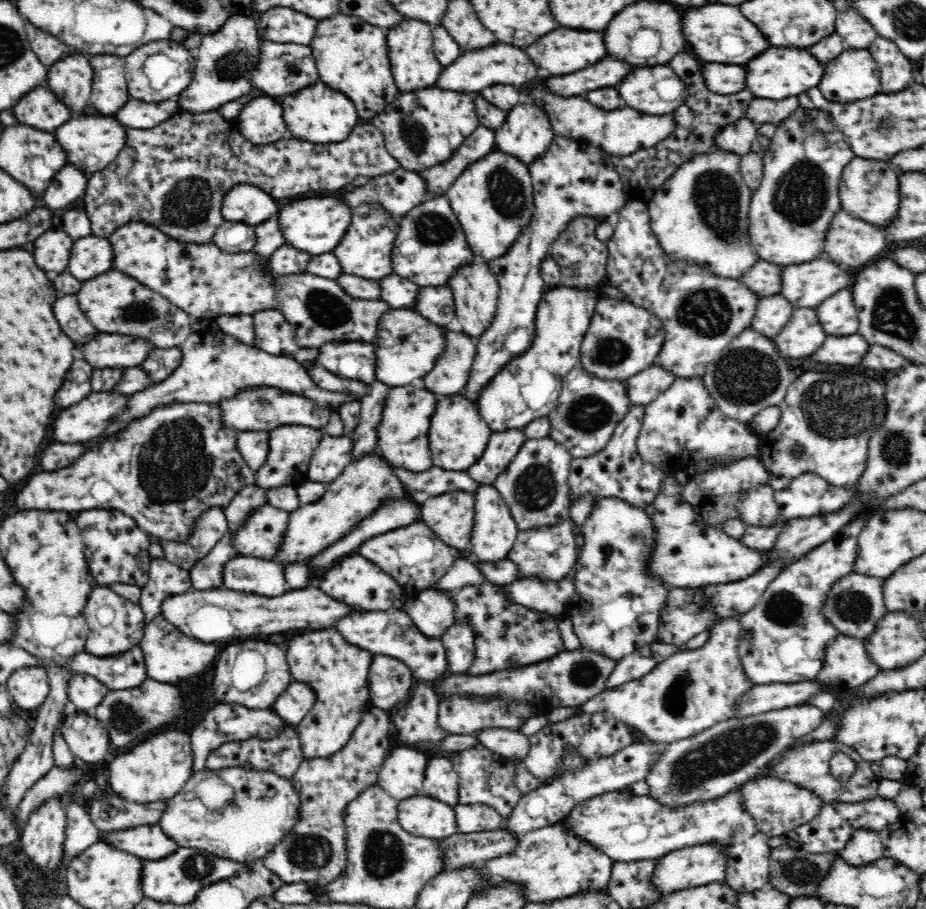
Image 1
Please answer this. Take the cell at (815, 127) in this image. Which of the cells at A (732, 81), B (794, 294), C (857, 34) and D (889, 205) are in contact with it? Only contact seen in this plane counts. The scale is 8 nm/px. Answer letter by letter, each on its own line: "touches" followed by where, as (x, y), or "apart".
A: apart
B: touches (802, 262)
C: apart
D: touches (839, 181)

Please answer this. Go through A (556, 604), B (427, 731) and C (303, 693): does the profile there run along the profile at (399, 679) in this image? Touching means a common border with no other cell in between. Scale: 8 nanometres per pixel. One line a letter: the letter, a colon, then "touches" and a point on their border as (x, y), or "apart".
A: apart
B: touches (405, 698)
C: apart

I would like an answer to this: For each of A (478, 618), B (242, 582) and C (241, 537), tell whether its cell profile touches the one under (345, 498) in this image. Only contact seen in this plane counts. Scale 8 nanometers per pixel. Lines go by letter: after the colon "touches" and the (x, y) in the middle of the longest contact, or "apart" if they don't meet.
A: apart
B: touches (278, 563)
C: touches (281, 537)

